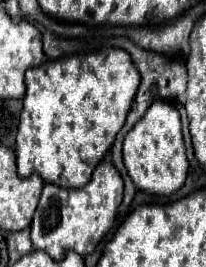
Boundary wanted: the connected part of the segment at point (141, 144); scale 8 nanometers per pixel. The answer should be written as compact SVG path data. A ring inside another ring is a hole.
M157 100L149 106L145 116L125 136L123 162L133 184L143 192L169 196L185 184L189 162L181 136L181 118L175 106L165 100Z

